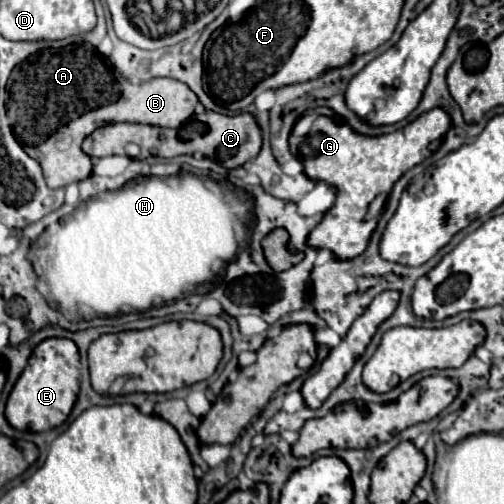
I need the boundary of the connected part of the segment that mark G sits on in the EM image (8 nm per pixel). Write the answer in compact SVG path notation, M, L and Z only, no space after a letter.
M327 107L313 109L311 113L315 113L317 119L309 135L303 137L297 149L297 157L303 161L307 177L321 179L337 187L337 201L325 213L323 221L311 231L309 245L317 249L327 247L339 259L351 259L365 251L365 247L369 245L371 233L375 231L379 221L379 219L365 219L369 203L379 193L383 191L389 193L405 171L419 165L423 159L431 155L429 145L447 133L447 129L451 127L451 119L447 111L441 111L441 107L435 107L419 115L415 121L411 121L403 129L369 139L365 135L357 135L345 121L339 121L337 115L333 115L333 111L329 111Z

